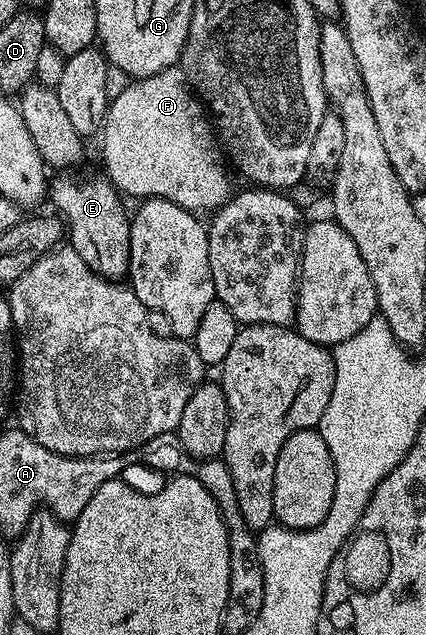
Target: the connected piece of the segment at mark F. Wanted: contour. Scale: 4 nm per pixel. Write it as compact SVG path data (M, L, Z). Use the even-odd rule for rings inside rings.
M172 66L158 75L135 78L122 95L110 101L103 137L103 172L125 198L161 197L191 213L211 215L233 196L234 188L228 182L229 166L222 156L221 142L205 106L198 100L181 66Z

